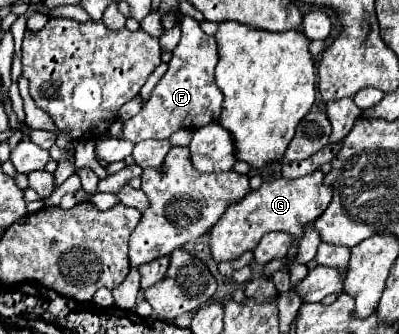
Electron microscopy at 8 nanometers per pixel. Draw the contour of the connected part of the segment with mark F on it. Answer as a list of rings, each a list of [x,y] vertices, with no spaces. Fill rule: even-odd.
[[[183,17],[181,39],[173,49],[173,59],[167,73],[153,89],[153,95],[145,103],[145,107],[135,117],[123,123],[121,139],[129,139],[133,143],[145,139],[167,139],[177,129],[197,129],[217,121],[223,103],[223,93],[215,87],[213,81],[213,71],[219,61],[217,55],[219,53],[215,37],[205,35],[193,17]]]

